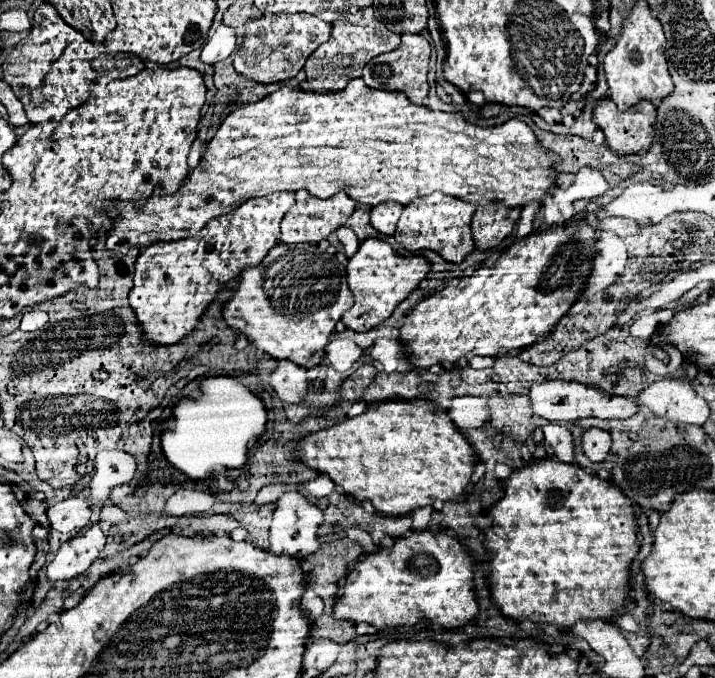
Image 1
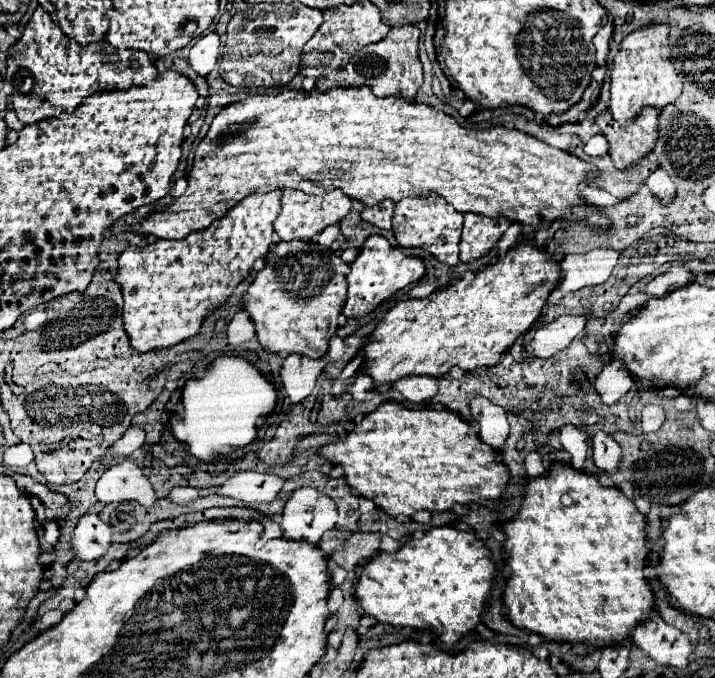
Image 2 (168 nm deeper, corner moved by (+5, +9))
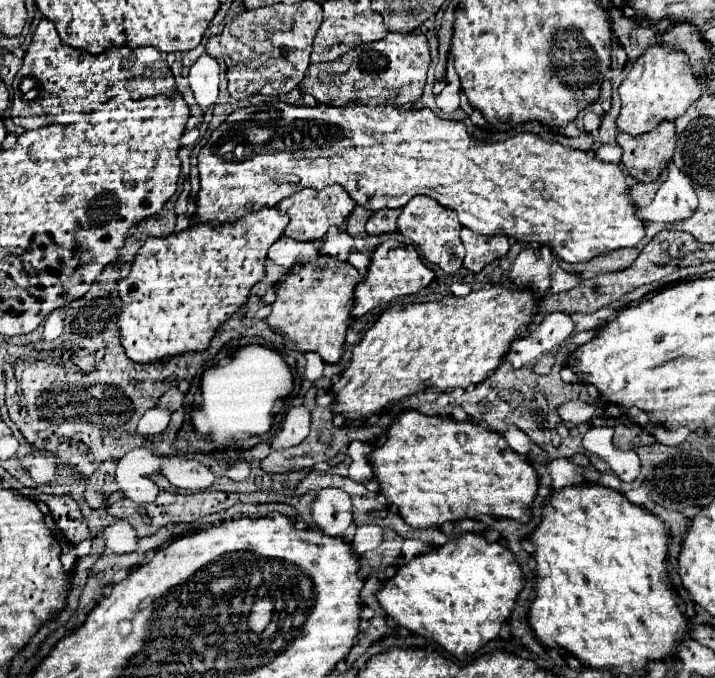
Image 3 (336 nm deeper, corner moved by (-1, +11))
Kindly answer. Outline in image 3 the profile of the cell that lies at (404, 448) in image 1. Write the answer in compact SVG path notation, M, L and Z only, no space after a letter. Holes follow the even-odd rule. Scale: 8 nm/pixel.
M415 410L403 412L383 438L383 446L377 446L371 452L369 462L381 482L381 494L413 528L433 528L445 522L477 518L481 514L511 518L521 524L531 520L531 504L539 488L539 476L531 466L531 460L513 452L501 434L479 424L457 422L443 416L425 416Z

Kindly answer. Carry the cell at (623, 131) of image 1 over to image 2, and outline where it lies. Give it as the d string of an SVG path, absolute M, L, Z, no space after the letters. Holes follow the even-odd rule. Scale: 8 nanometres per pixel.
M645 106L639 116L627 124L613 120L609 110L603 110L595 118L597 126L609 142L609 156L617 168L625 170L653 150L657 140L657 116L657 108Z

